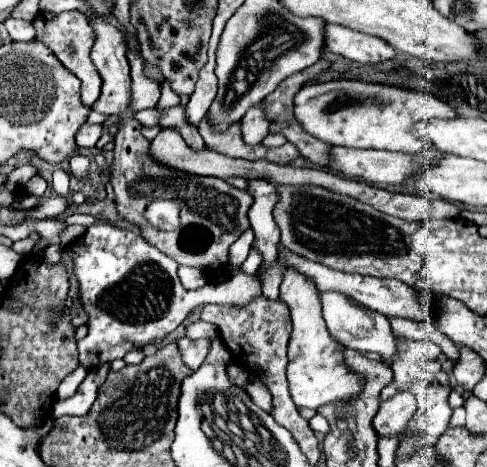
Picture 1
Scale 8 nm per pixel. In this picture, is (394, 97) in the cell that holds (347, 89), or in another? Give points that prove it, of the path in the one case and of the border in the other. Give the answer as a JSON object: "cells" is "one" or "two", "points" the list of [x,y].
{"cells":"one","points":[[370,91]]}

